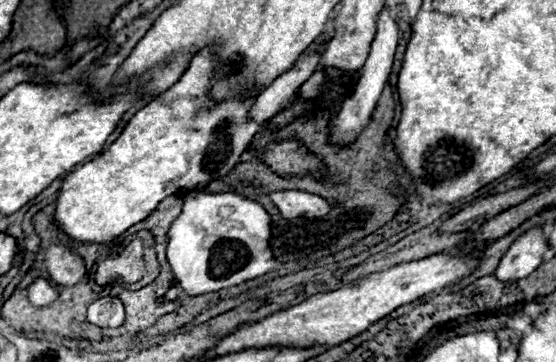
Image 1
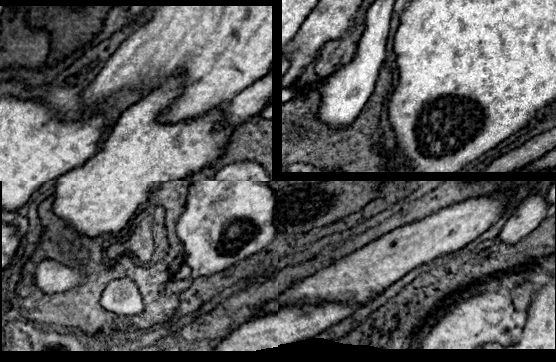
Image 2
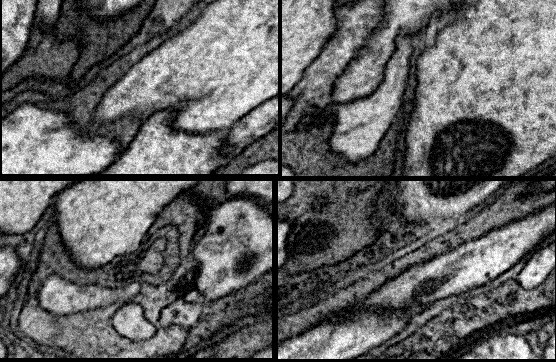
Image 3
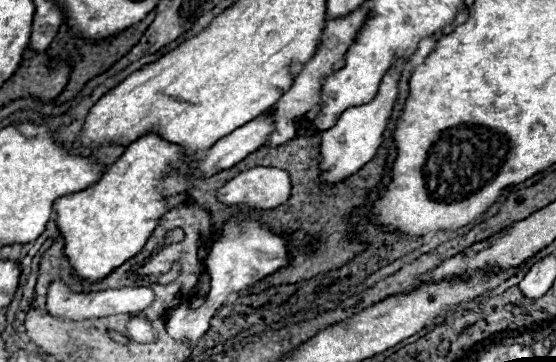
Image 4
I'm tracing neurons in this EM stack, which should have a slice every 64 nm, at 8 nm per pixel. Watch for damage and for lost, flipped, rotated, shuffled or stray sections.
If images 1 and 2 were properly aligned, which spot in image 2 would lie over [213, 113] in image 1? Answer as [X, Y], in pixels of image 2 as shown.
[204, 105]

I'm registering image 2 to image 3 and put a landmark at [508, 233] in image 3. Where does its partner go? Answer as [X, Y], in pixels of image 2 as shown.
[489, 197]

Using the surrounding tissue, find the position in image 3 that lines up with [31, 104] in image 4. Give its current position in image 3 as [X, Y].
[33, 96]

